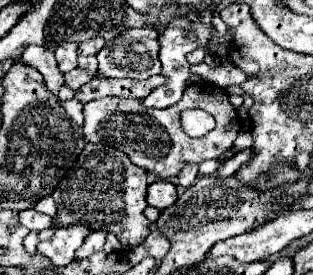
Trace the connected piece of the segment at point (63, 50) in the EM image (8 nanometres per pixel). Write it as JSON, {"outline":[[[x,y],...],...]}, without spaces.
{"outline":[[[62,44],[54,50],[56,60],[58,60],[58,68],[62,74],[66,74],[78,66],[76,64],[76,48],[78,48],[78,44]]]}

